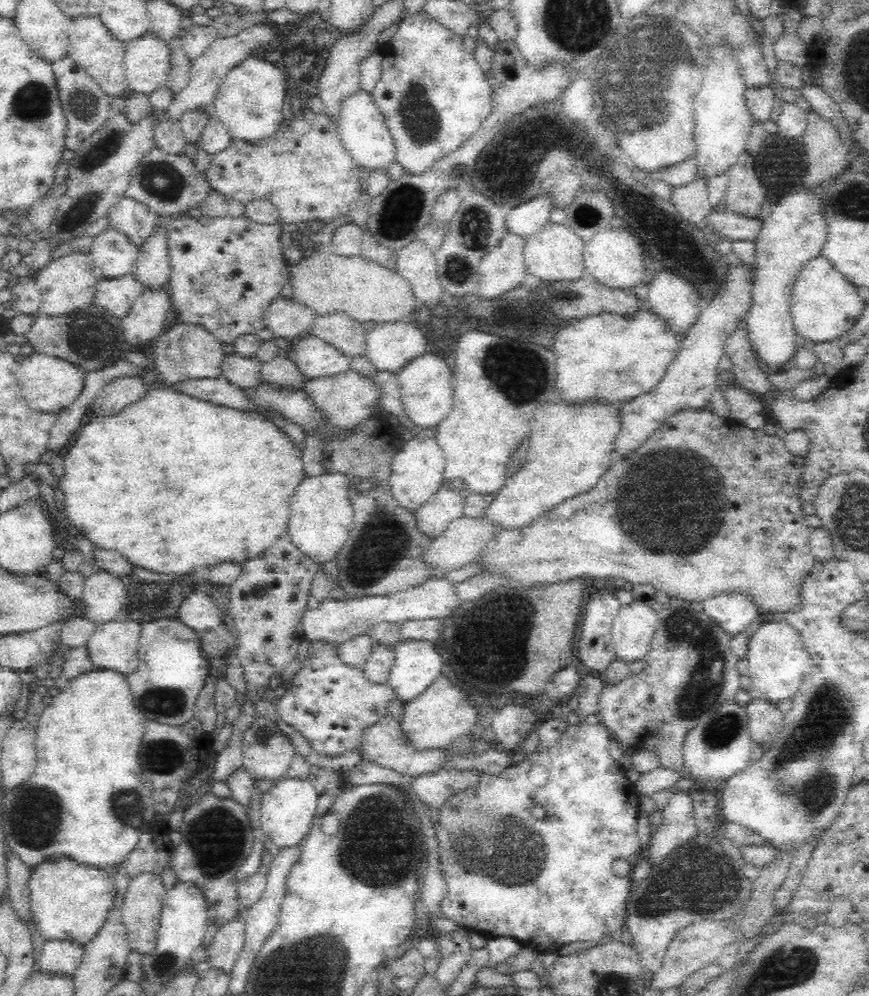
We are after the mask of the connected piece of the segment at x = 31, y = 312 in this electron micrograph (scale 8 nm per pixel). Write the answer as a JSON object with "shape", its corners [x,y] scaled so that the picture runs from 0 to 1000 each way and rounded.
{"shape":[[[25,278],[16,280],[13,287],[13,299],[7,307],[13,308],[23,316],[41,317],[48,300],[46,288],[40,284],[38,278]]]}

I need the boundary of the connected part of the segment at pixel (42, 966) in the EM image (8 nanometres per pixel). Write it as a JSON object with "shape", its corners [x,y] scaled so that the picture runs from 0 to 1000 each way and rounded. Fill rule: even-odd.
{"shape":[[[52,943],[40,974],[83,984],[94,966],[94,960],[96,951],[87,946]]]}

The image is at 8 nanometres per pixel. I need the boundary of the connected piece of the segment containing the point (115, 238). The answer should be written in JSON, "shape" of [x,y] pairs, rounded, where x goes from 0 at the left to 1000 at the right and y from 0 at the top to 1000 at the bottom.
{"shape":[[[120,230],[107,239],[104,254],[120,280],[137,280],[153,275],[160,251],[145,236]]]}

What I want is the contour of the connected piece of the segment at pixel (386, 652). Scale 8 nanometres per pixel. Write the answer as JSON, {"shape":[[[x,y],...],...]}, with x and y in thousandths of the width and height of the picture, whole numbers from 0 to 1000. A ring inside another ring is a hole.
{"shape":[[[430,646],[426,651],[426,657],[420,668],[414,672],[417,680],[425,687],[440,689],[446,679],[446,673],[453,665],[453,652],[451,647]]]}

